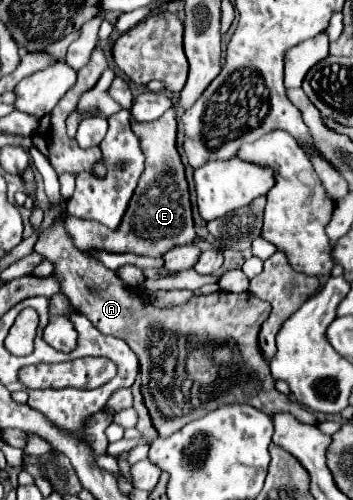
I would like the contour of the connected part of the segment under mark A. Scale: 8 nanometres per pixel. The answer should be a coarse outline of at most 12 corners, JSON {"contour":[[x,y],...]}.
{"contour":[[62,221],[34,251],[140,357],[160,437],[220,405],[312,411],[256,345],[270,305],[216,291],[154,307]]}

